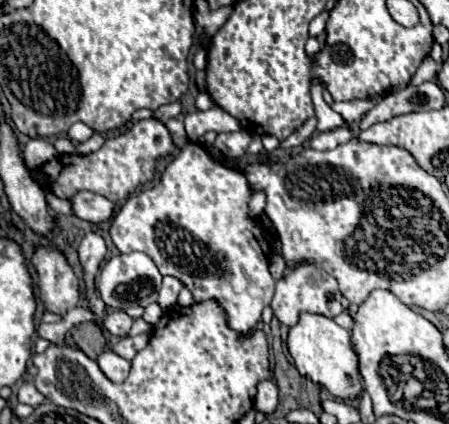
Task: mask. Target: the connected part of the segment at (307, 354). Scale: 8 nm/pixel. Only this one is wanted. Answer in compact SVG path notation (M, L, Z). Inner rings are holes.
M302 314L298 324L290 328L286 344L298 366L298 372L304 378L310 378L312 382L324 386L334 398L356 400L362 396L364 386L358 370L358 354L352 346L350 332L338 326L332 318L320 314Z

